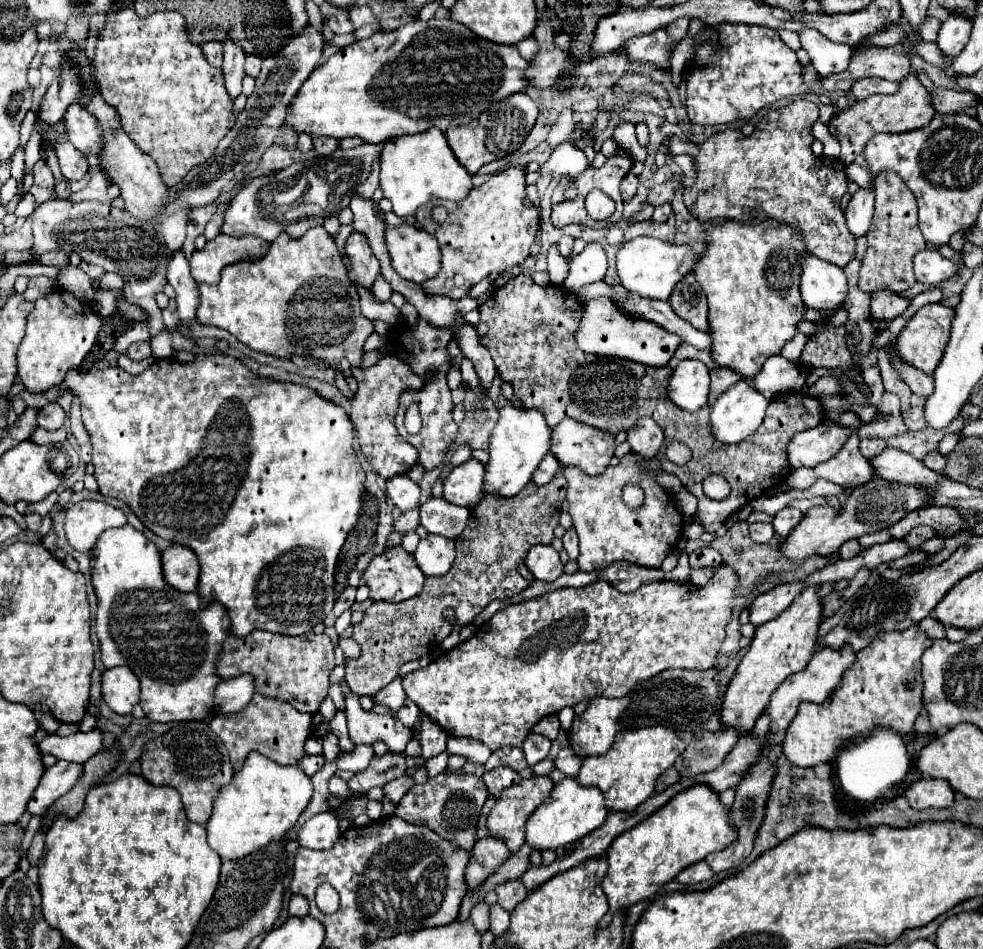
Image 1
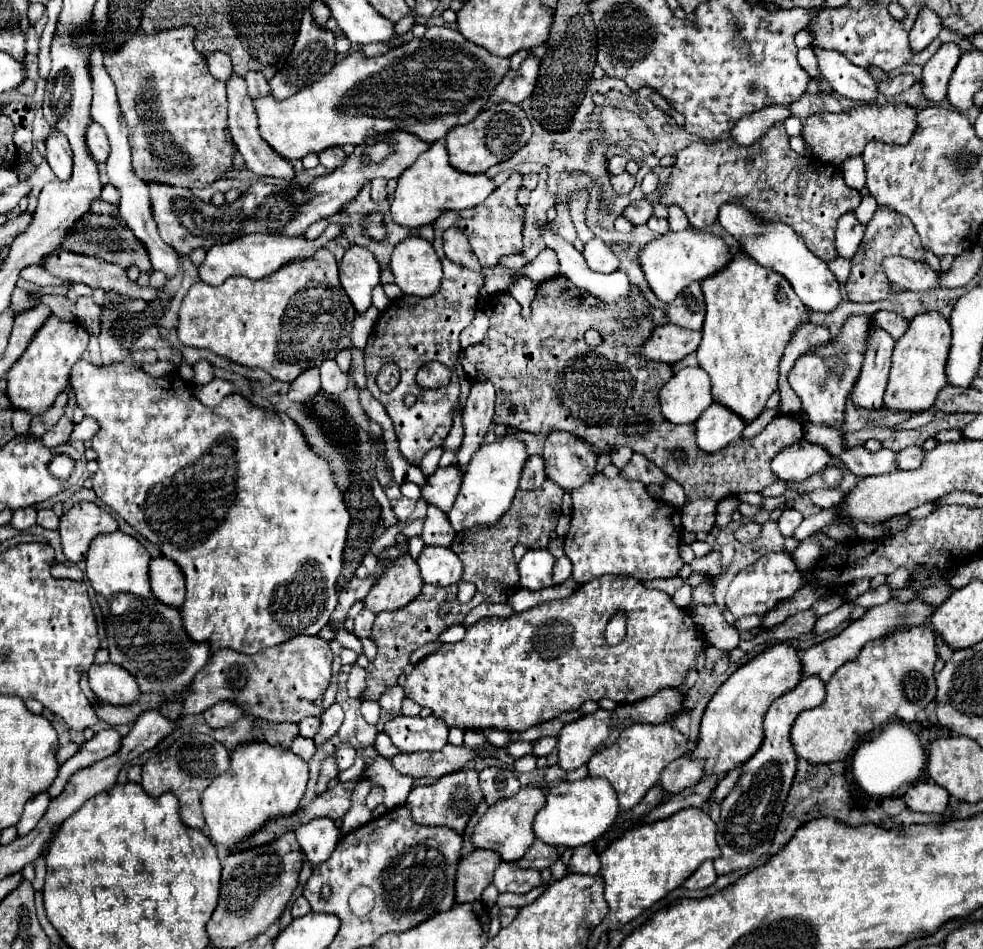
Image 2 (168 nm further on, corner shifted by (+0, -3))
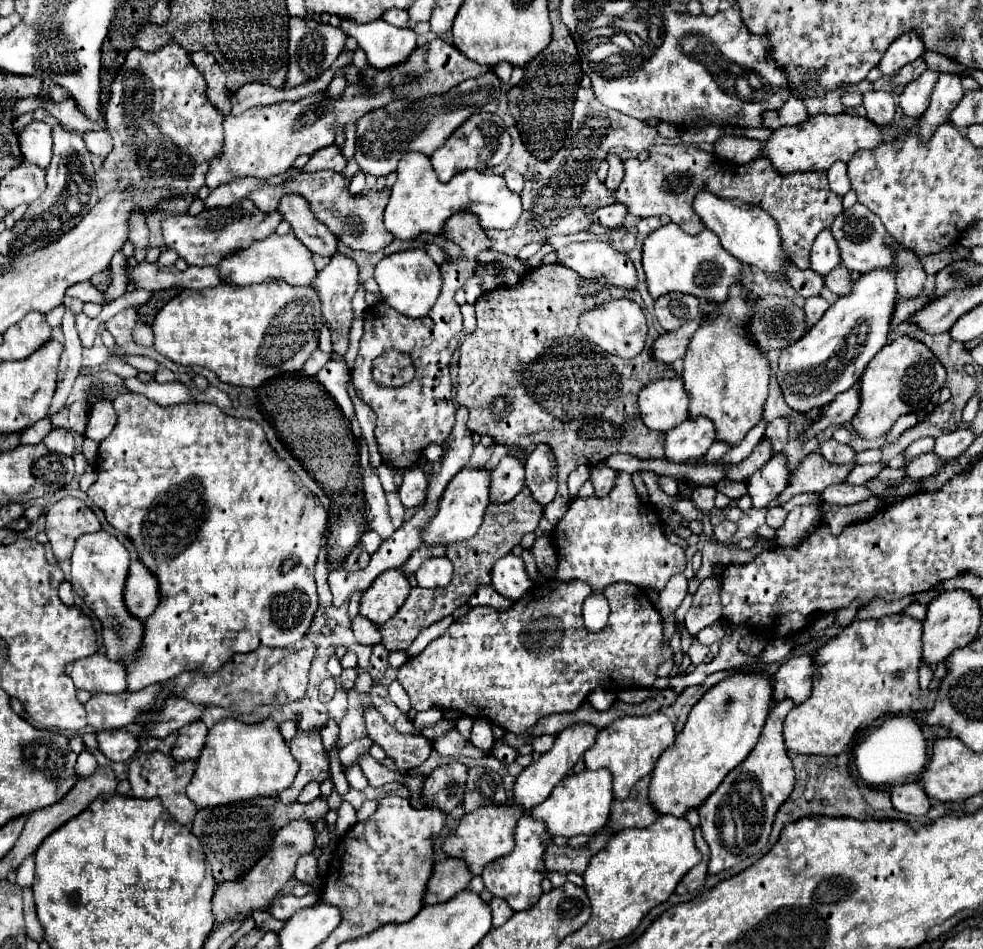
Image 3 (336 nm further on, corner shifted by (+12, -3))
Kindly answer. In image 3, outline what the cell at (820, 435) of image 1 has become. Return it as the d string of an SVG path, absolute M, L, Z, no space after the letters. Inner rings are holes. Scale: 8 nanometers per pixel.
M784 454L772 456L764 468L756 470L750 478L748 494L752 498L754 508L766 508L788 484L790 478L790 466Z

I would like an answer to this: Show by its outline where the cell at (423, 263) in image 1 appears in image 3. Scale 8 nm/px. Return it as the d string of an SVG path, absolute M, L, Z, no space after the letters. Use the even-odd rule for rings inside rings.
M404 250L392 256L384 256L376 264L374 278L380 286L382 300L396 308L400 314L410 318L422 318L424 314L428 314L442 288L438 264L432 262L424 250Z

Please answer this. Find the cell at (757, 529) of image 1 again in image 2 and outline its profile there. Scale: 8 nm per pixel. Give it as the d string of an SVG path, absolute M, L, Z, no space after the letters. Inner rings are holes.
M744 522L744 524L740 524L736 530L734 530L734 538L738 540L738 542L752 542L752 540L756 540L758 536L760 536L760 524L756 524L756 522Z

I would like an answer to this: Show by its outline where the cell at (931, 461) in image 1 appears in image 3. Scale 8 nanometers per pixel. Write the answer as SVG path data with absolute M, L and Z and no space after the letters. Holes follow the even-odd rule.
M876 462L876 464L862 464L862 466L856 466L850 474L848 474L848 478L846 478L846 482L848 484L866 484L870 478L874 478L874 476L878 476L880 472L882 472L882 468L884 468L884 464L882 462Z

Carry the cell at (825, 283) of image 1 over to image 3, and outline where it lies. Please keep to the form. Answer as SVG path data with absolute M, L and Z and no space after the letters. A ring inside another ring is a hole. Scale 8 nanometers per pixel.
M704 190L700 194L696 194L694 210L702 218L706 228L718 234L722 246L732 256L736 256L744 264L756 266L758 270L768 274L774 282L790 286L790 280L786 276L786 266L790 264L790 256L782 248L782 238L780 238L778 224L776 224L774 218L770 218L768 212L764 212L758 206L746 204L742 200L722 200L722 198L718 198L714 194L708 194ZM758 230L760 230L760 234L758 234Z

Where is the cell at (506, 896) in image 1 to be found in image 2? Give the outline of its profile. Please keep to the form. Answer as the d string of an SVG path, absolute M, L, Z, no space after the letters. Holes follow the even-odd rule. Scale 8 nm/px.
M502 862L494 870L494 886L500 892L512 892L512 894L528 894L532 888L538 888L542 884L540 872L532 868L516 868L510 866L510 862Z

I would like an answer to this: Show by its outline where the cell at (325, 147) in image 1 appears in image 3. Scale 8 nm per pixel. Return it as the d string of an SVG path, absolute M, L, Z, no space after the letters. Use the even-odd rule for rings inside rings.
M326 146L326 148L318 150L314 156L310 156L308 164L302 170L304 172L318 172L318 170L340 172L344 166L346 166L346 160L340 154L340 150L336 146Z

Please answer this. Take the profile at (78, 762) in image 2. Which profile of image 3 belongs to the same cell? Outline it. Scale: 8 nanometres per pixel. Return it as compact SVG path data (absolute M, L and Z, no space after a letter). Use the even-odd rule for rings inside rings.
M102 730L96 734L98 750L112 762L122 762L134 756L138 748L138 736L126 730Z

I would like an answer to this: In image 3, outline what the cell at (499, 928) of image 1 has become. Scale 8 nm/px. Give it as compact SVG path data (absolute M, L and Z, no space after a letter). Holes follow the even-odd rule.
M492 898L490 908L492 908L492 924L494 924L496 928L502 926L502 924L514 914L514 910L512 910L504 900L500 900L500 898Z

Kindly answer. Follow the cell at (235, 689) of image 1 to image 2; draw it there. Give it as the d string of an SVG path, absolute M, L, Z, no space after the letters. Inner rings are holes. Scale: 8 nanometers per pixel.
M218 702L204 712L206 724L210 728L226 728L228 724L236 722L240 716L242 716L240 708L232 706L232 702Z

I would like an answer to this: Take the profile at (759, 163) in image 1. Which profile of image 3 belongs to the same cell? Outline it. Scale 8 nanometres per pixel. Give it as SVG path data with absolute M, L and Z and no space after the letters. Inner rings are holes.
M654 146L646 162L626 160L624 172L624 180L616 190L616 200L622 202L630 214L640 218L666 214L688 234L698 234L704 230L704 222L692 208L700 190L708 190L720 198L736 198L760 206L776 218L782 246L800 270L810 268L810 250L818 232L832 226L836 216L844 210L842 196L832 192L828 186L826 171L780 174L768 158L756 158L748 164L734 166L724 162L718 154L704 152L696 146Z

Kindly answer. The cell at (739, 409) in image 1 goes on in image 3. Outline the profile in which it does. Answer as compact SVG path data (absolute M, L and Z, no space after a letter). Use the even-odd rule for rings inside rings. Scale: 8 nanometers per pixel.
M688 418L680 426L666 432L666 458L678 464L700 458L716 440L716 426L708 418Z

